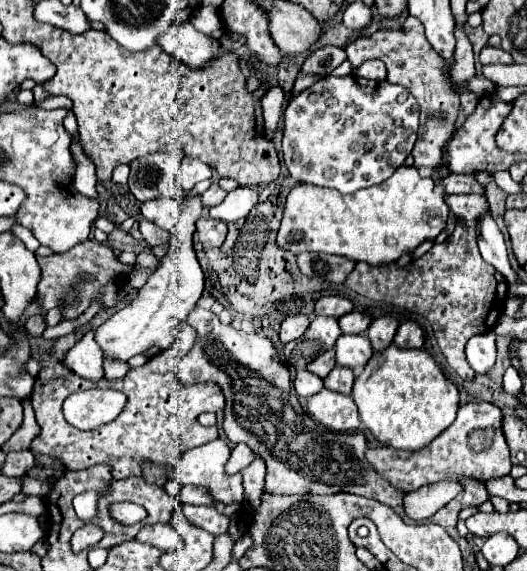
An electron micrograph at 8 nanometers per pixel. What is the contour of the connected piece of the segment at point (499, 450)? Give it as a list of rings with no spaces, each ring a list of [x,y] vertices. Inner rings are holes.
[[[473,401],[467,405],[461,405],[457,411],[457,419],[435,439],[435,443],[429,443],[423,447],[423,451],[395,451],[393,447],[379,447],[367,451],[367,461],[371,467],[383,475],[393,487],[403,491],[415,491],[423,485],[431,485],[443,479],[457,479],[457,477],[473,477],[479,481],[487,481],[493,477],[509,475],[511,471],[511,459],[509,459],[509,447],[507,445],[491,445],[489,449],[483,449],[475,453],[467,445],[467,437],[473,429],[495,429],[495,435],[501,437],[501,411],[493,403],[487,401]]]

